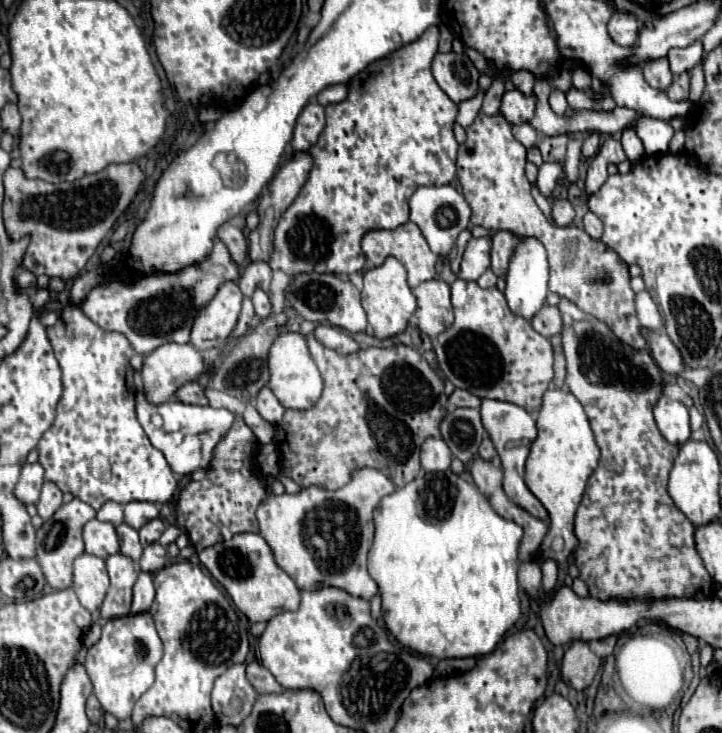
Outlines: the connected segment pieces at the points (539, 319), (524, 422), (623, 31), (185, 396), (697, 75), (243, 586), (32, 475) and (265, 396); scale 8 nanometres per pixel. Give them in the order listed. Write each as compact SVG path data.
M546 304L546 306L532 318L532 328L534 328L538 334L546 336L546 338L550 338L550 336L554 336L554 334L560 334L560 332L562 332L562 316L560 316L558 306L548 306L548 304Z
M482 400L482 424L486 428L486 432L492 438L492 444L502 460L502 470L504 470L504 492L506 496L518 504L520 508L524 508L528 514L532 514L534 518L540 520L548 520L548 512L542 506L542 502L528 490L528 486L524 484L524 462L528 458L530 452L530 444L536 438L536 422L532 420L532 416L510 402L500 402L500 400Z
M614 12L608 22L608 32L612 40L620 46L636 44L638 30L640 30L640 22L628 12Z
M188 382L184 384L178 392L176 392L176 398L184 404L208 404L208 398L204 396L204 388L198 384L198 382Z
M698 64L694 68L694 72L690 74L690 100L692 104L696 104L700 100L704 92L704 72L702 72L702 64Z
M236 534L228 542L200 550L198 558L208 568L208 572L226 588L238 610L244 612L250 622L268 622L272 616L286 610L296 610L300 604L300 588L276 564L272 548L260 534Z
M40 462L24 464L20 480L18 480L14 492L24 504L32 504L32 502L38 502L42 484L44 484L44 468L42 468L42 464Z
M262 388L256 396L256 408L260 416L272 424L280 422L284 416L284 406L278 402L278 398L272 394L270 388Z

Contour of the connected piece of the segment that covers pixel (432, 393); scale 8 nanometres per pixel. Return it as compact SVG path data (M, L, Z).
M312 334L306 336L308 350L316 362L322 378L324 392L310 410L286 410L286 434L276 426L276 444L282 454L282 470L302 488L322 486L338 490L348 484L352 470L370 466L382 470L394 480L398 488L412 482L420 472L420 446L426 438L440 438L440 420L446 416L444 382L428 366L424 356L412 346L398 344L394 348L366 348L356 354L340 356L324 348Z

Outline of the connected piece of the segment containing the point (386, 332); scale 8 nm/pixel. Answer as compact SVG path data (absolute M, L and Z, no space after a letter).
M388 256L384 260L384 264L380 264L380 266L372 268L372 270L364 272L362 306L366 310L368 322L374 328L374 336L388 338L388 336L404 332L410 316L416 310L416 296L412 294L412 288L406 282L406 270L404 270L404 266L396 258Z

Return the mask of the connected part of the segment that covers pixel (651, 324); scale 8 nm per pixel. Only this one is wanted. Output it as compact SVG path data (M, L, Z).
M648 292L636 294L636 308L638 308L638 318L640 318L644 328L648 328L650 332L662 332L664 330L664 320L662 320L658 306L654 304L654 300L650 298Z

